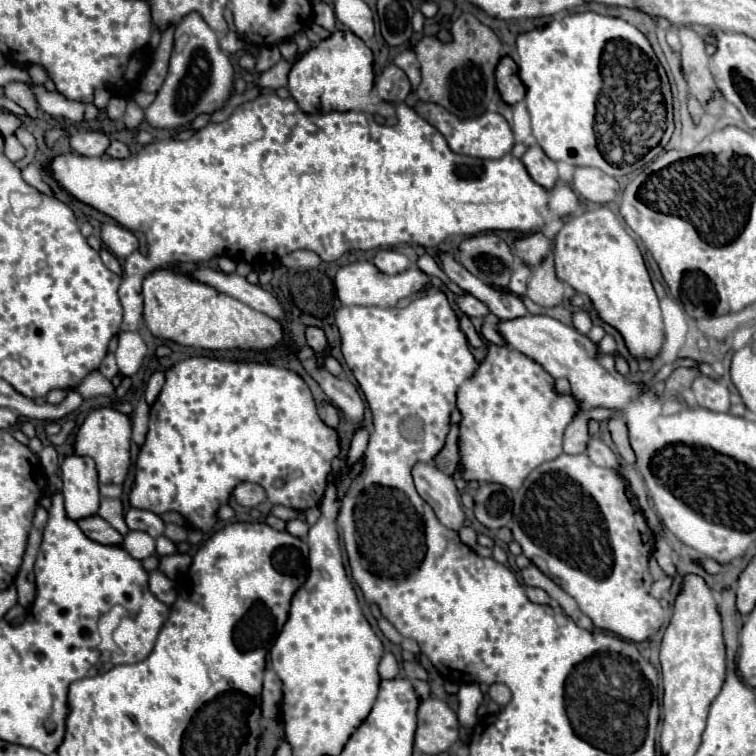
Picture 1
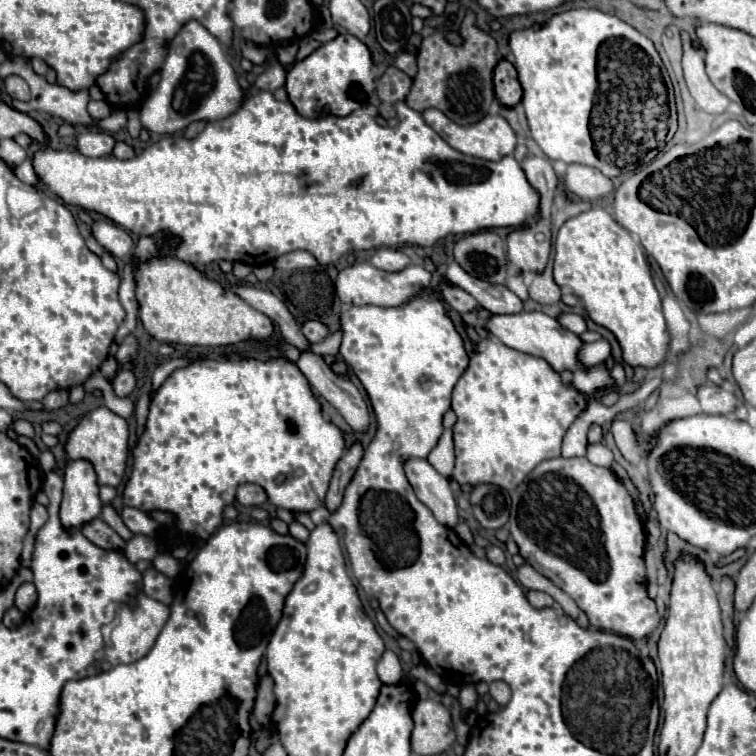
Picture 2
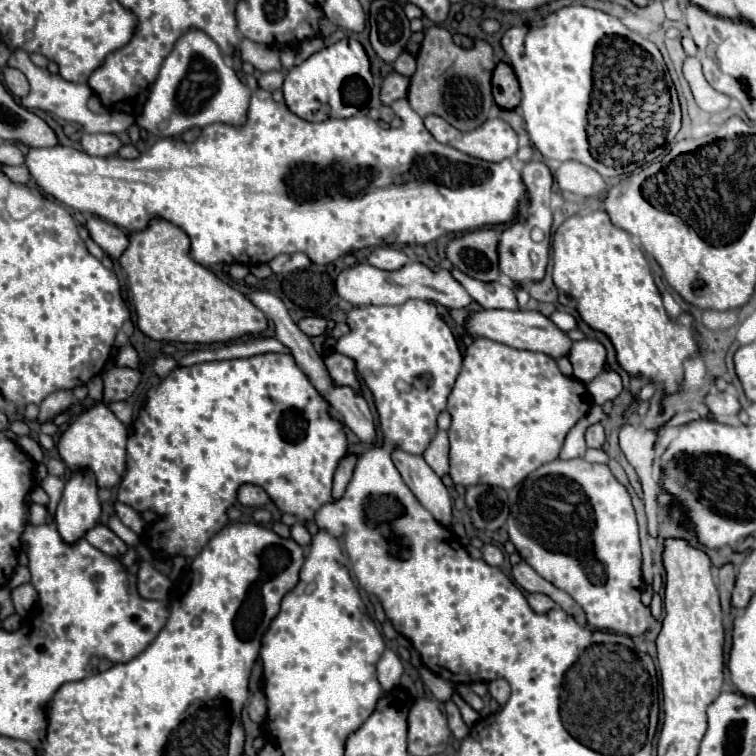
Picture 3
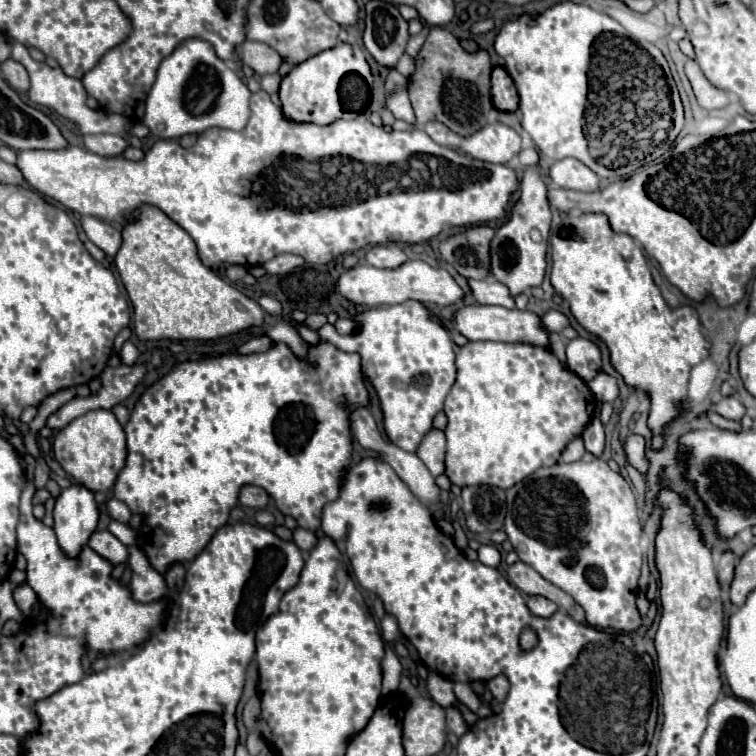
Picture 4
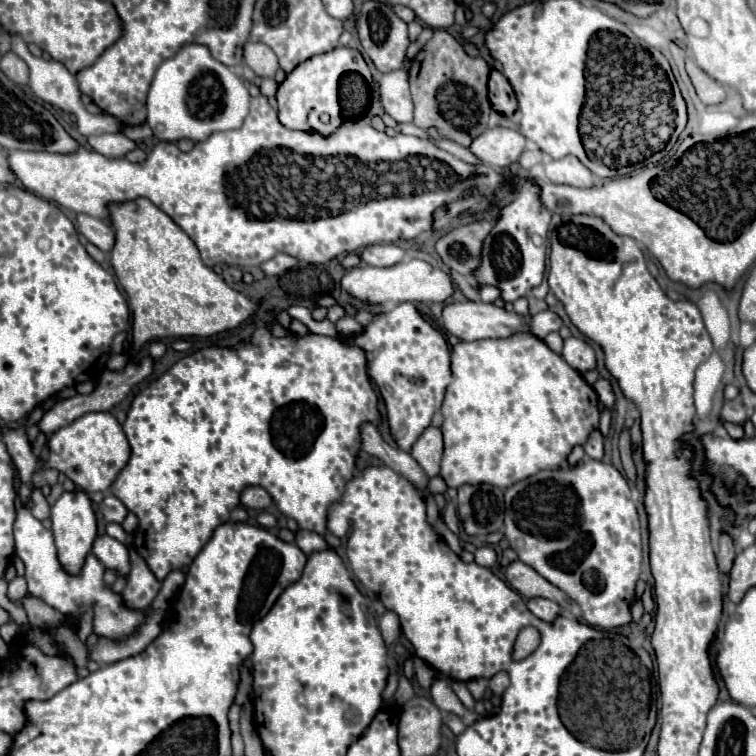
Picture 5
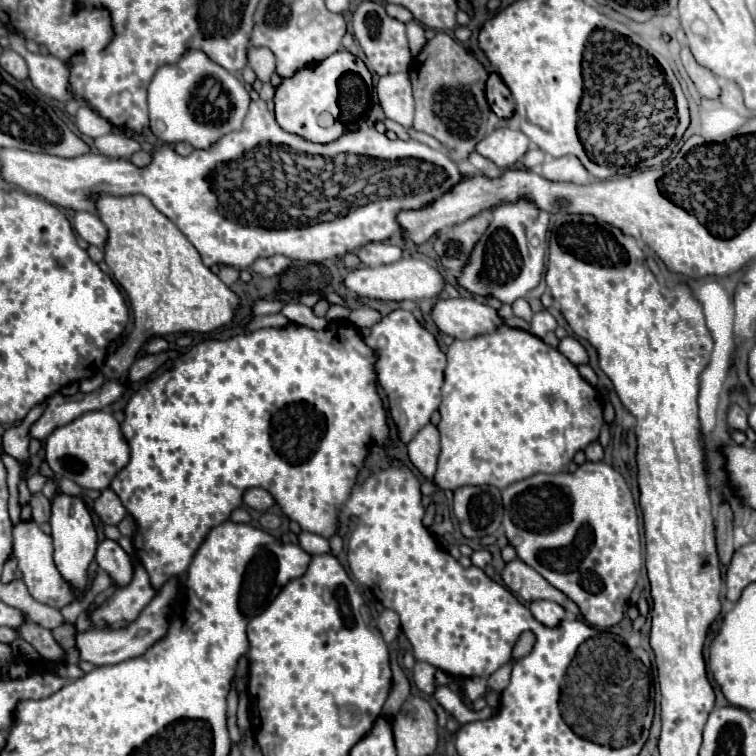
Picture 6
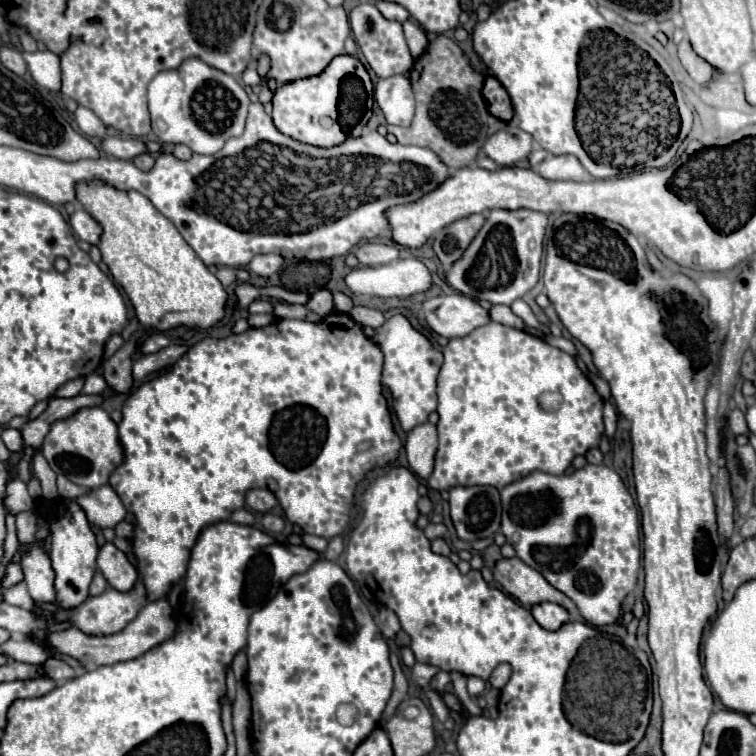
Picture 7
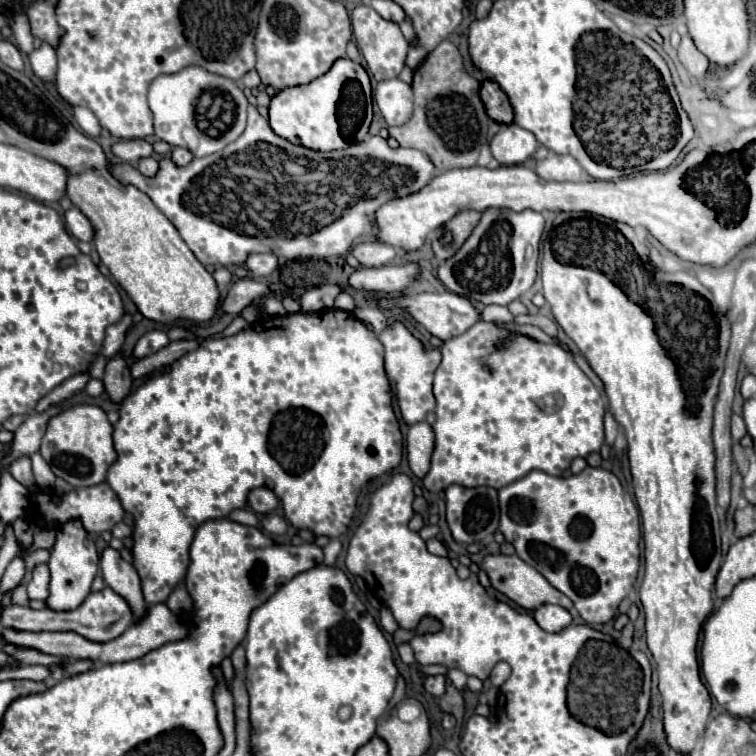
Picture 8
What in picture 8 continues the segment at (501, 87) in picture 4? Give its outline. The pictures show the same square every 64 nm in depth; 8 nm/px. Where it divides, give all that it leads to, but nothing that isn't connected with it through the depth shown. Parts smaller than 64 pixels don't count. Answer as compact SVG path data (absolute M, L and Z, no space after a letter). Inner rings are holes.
M492 80L482 82L480 98L492 120L496 120L500 124L512 124L512 106L508 102L508 96L496 82L492 82Z

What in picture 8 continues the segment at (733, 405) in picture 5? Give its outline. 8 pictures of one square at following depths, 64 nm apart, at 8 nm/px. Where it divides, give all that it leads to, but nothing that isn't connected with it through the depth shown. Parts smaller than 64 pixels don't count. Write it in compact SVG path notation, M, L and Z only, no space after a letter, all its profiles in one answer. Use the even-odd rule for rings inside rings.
M734 414L734 416L732 416L732 438L734 438L734 442L740 442L742 436L746 436L744 420L742 420L742 416Z

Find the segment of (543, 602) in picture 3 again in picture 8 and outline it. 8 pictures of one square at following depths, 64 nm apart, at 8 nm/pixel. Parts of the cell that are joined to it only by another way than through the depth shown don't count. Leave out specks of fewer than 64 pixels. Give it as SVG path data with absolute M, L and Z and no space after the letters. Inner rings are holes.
M544 604L538 610L534 610L534 620L546 632L560 632L572 624L570 612L564 610L562 606L554 606L554 604Z

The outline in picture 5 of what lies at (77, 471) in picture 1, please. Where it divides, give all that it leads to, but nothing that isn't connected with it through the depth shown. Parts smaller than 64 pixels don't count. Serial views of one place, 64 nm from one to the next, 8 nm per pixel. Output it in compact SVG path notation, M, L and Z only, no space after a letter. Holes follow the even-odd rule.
M76 490L76 492L64 492L56 504L52 506L52 532L54 532L54 542L58 550L58 560L64 566L64 570L72 576L80 576L82 566L92 552L94 540L96 540L96 514L92 510L92 502L86 492Z

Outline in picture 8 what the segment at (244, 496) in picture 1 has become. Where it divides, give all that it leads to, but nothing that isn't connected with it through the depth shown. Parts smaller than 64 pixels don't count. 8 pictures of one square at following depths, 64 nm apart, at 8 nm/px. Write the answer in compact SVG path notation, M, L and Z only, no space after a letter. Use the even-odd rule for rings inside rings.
M254 488L248 494L248 506L256 512L256 514L268 514L274 512L278 506L278 498L270 488Z

